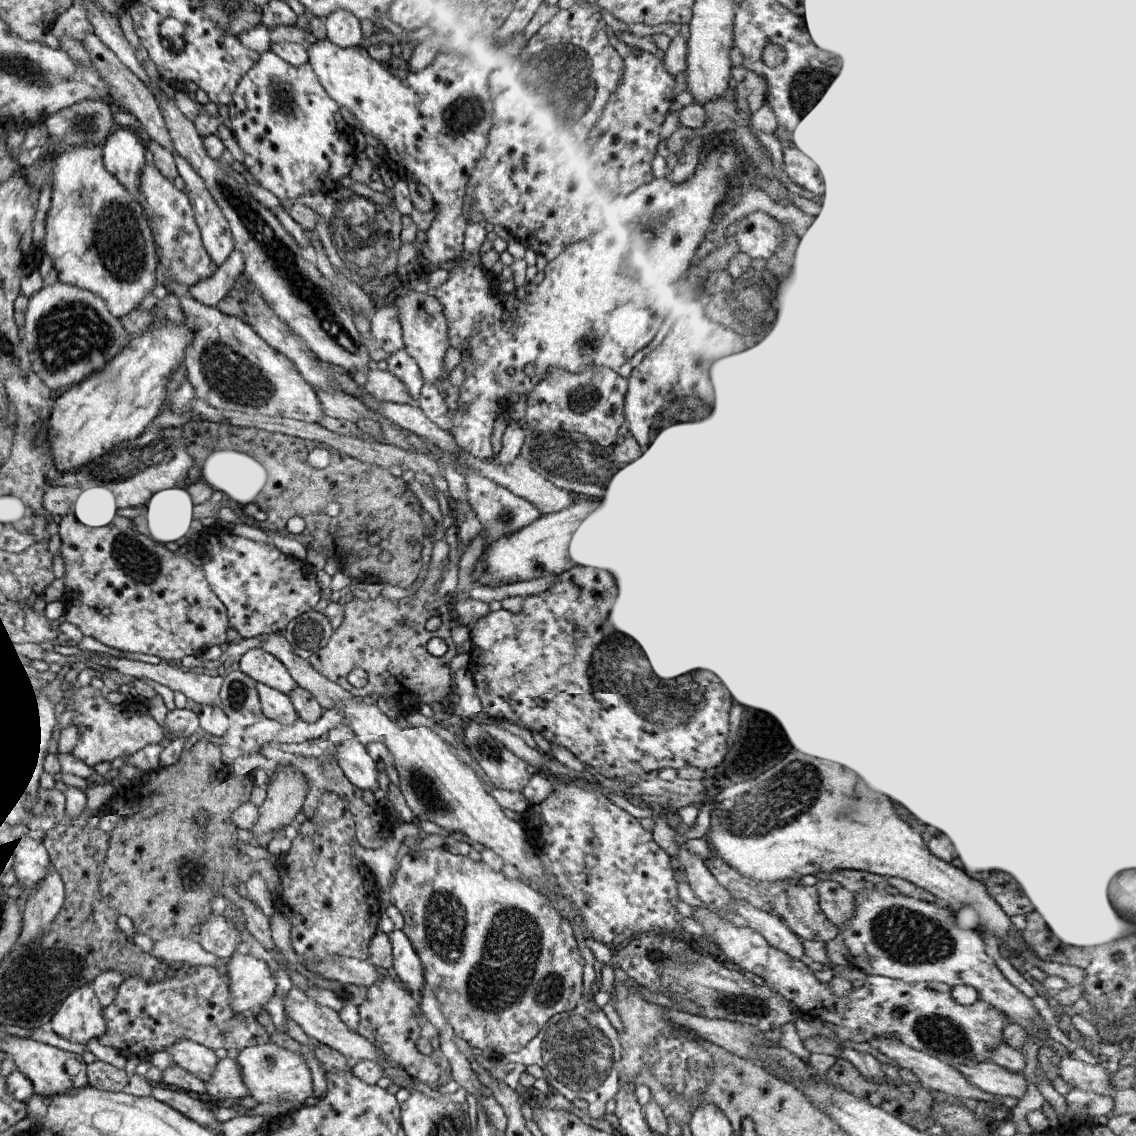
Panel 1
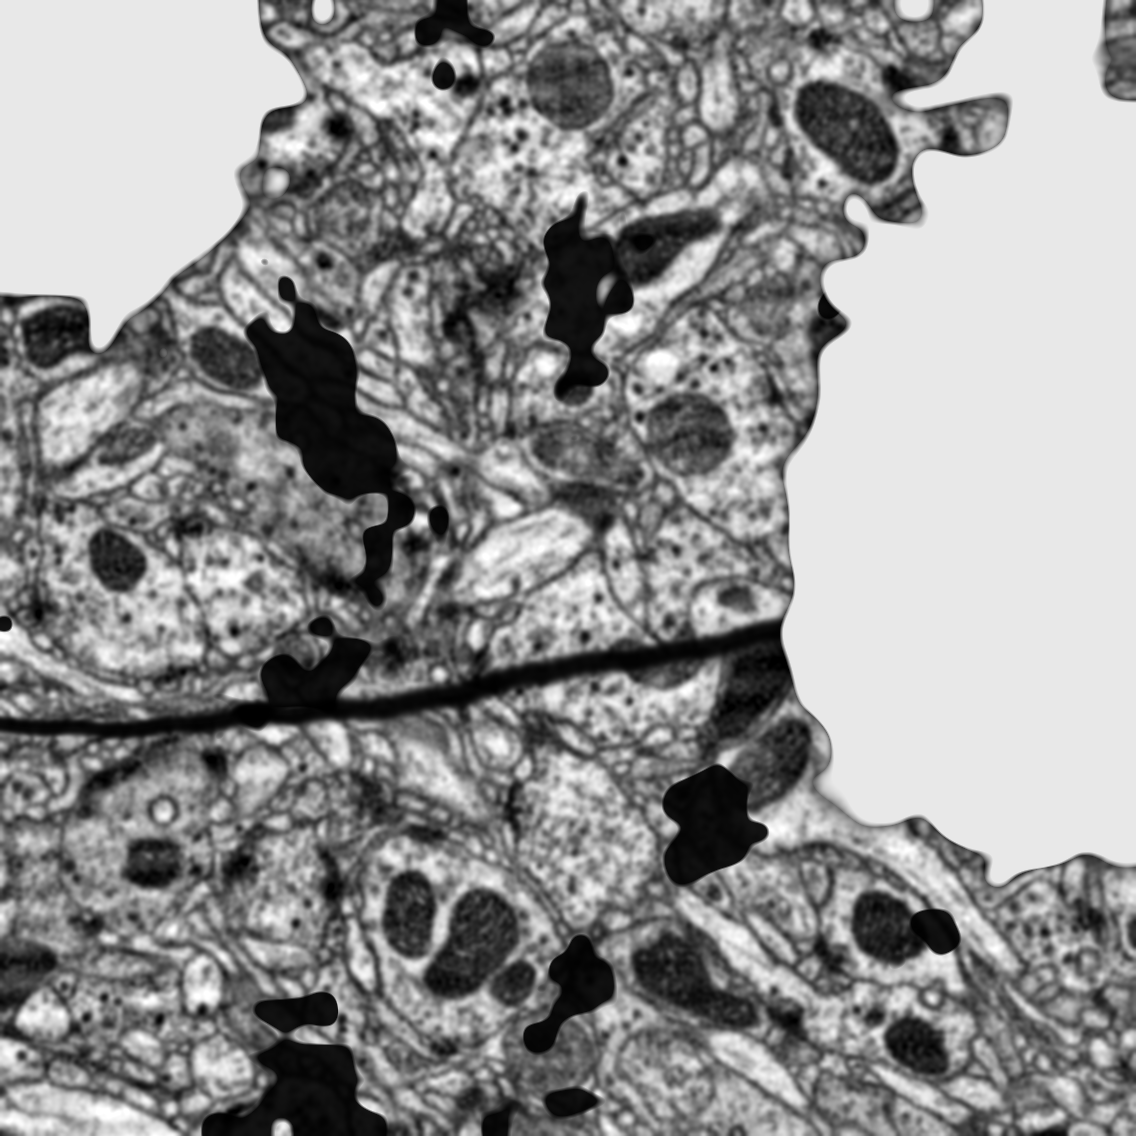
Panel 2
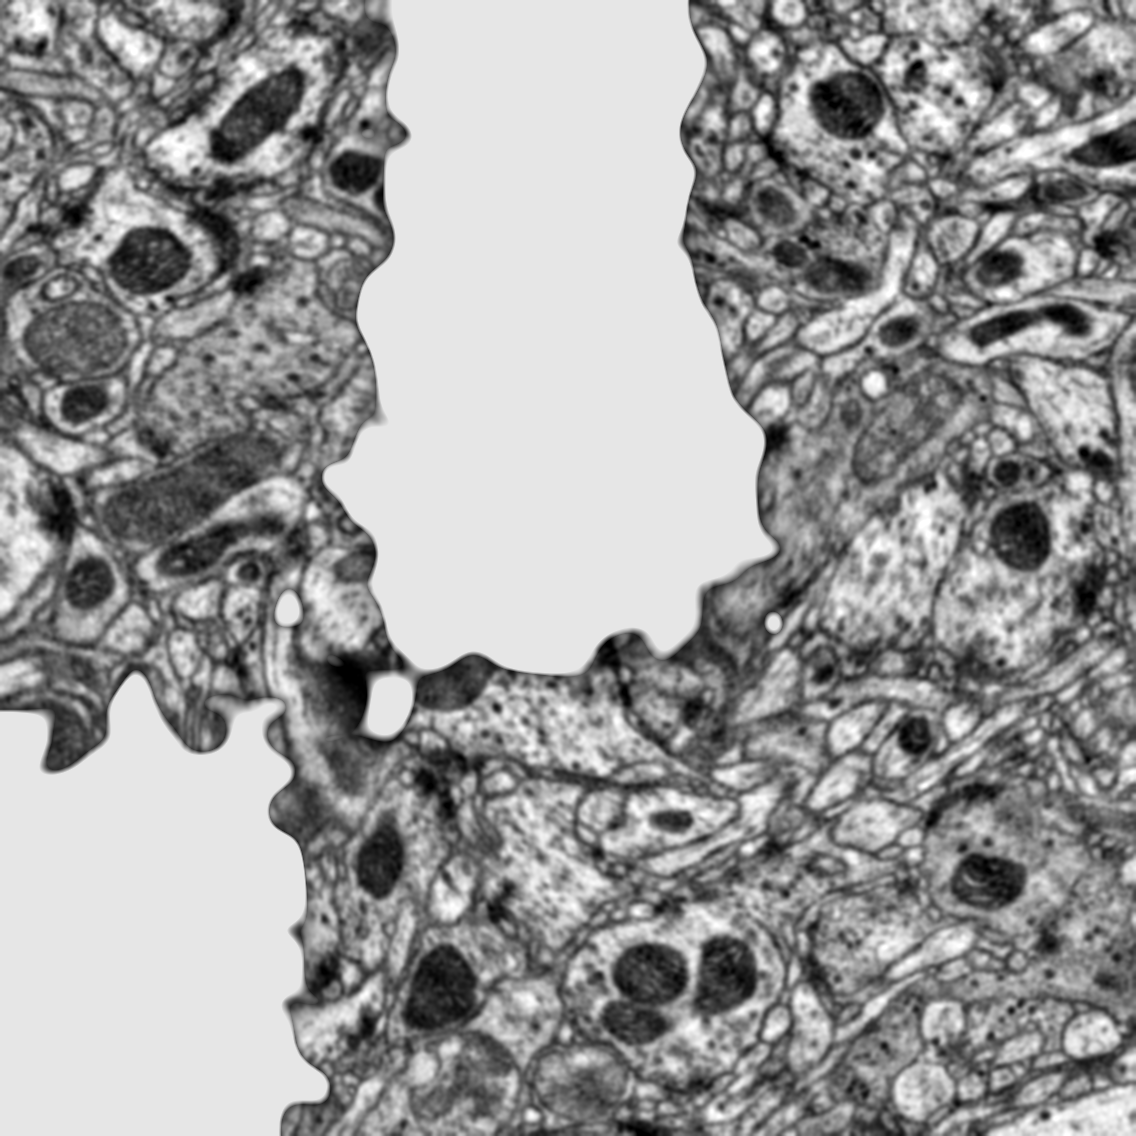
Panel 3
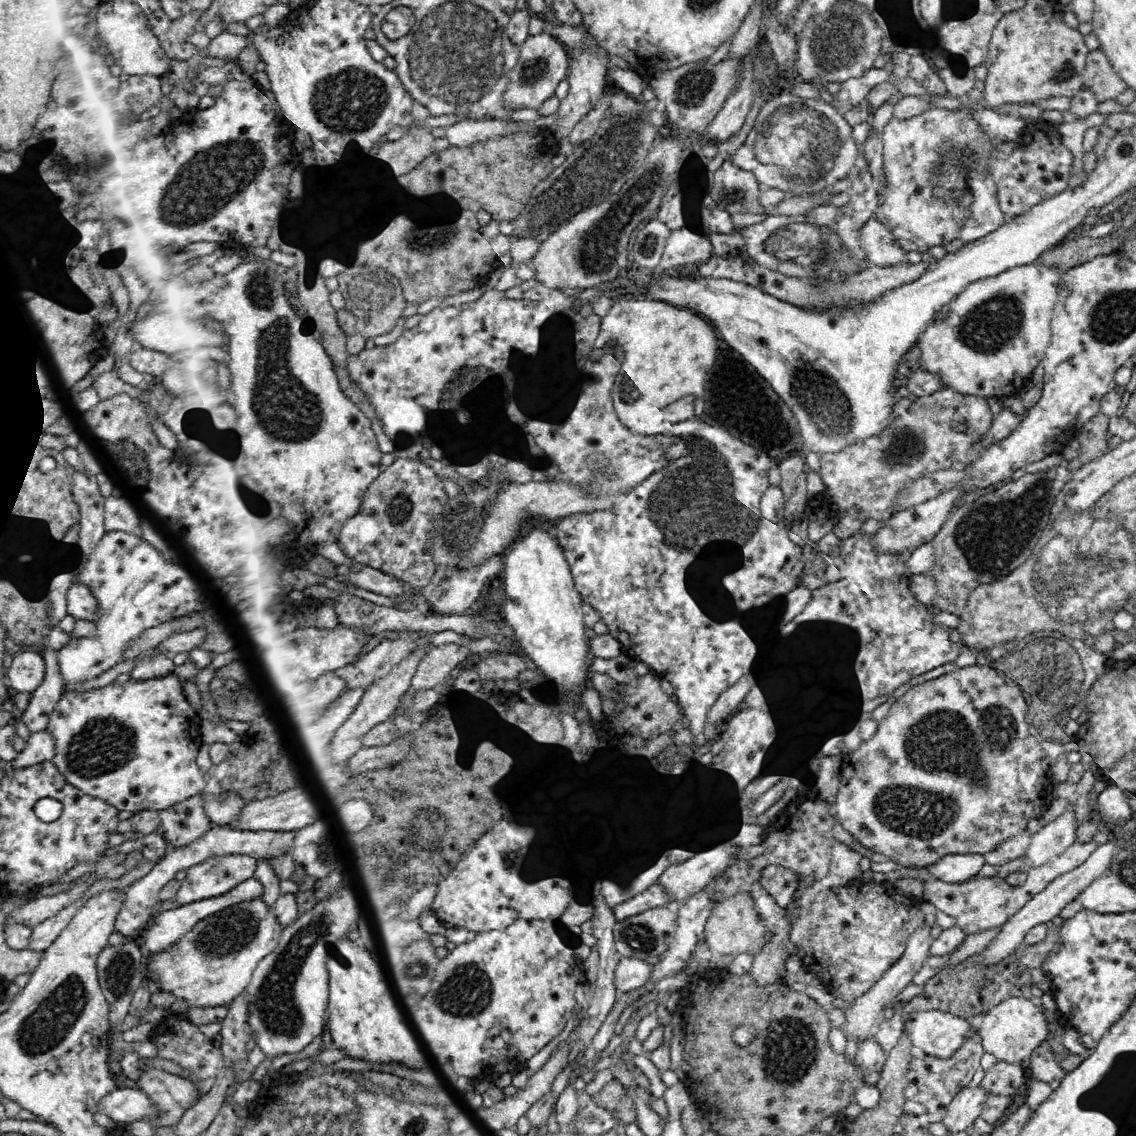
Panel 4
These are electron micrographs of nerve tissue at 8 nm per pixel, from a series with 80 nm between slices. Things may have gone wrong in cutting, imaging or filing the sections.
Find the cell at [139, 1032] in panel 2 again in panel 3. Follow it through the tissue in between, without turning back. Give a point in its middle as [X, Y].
[1027, 1045]

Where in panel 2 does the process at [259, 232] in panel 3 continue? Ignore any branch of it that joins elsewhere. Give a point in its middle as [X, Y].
[824, 247]

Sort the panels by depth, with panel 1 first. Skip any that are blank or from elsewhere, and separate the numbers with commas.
1, 2, 4, 3

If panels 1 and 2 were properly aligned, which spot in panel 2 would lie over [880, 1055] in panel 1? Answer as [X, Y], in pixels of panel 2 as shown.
[857, 1066]

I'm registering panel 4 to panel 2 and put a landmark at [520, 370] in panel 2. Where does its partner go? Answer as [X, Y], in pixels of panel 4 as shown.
[366, 558]

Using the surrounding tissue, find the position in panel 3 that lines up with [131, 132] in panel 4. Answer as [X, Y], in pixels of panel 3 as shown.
[218, 47]

